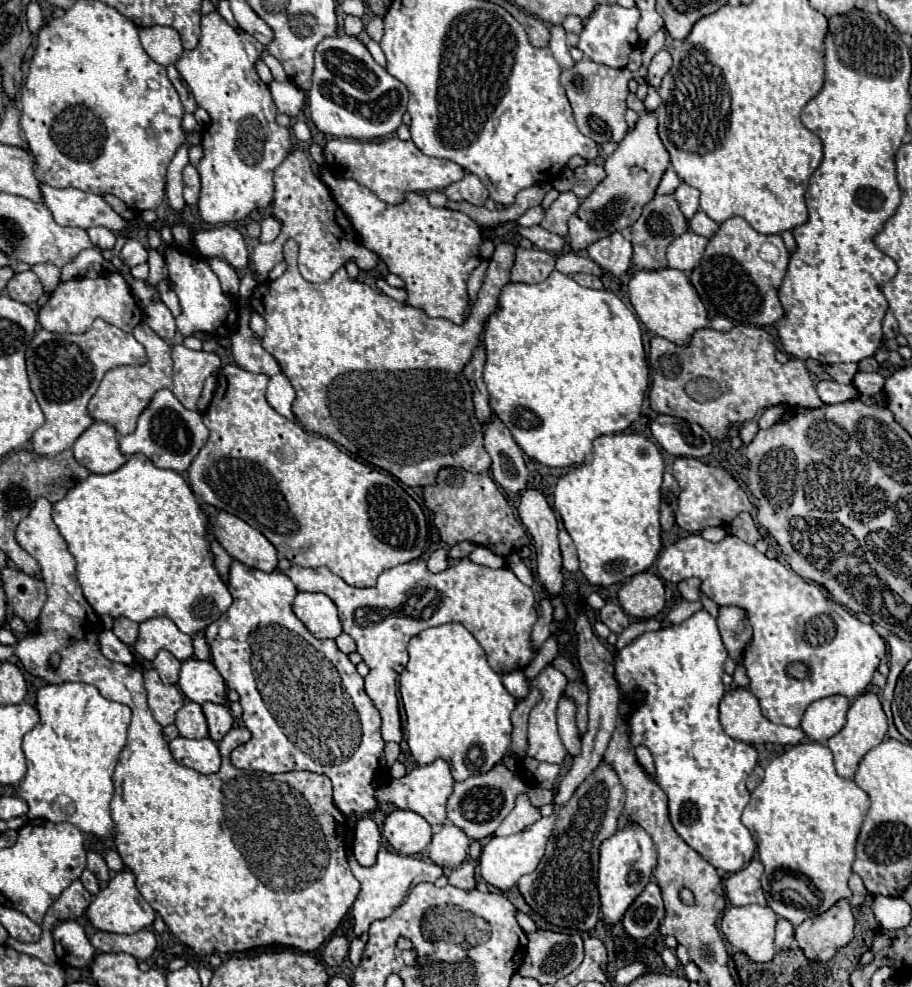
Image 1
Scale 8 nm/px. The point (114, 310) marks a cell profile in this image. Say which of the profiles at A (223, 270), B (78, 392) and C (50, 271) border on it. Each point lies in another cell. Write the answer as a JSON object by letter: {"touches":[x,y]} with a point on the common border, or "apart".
{"A":"apart","B":{"touches":[88,328]},"C":{"touches":[54,290]}}

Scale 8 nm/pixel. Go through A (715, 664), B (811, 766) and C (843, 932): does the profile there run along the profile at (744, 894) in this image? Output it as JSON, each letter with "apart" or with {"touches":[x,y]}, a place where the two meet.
{"A":{"touches":[743,867]},"B":{"touches":[761,877]},"C":"apart"}

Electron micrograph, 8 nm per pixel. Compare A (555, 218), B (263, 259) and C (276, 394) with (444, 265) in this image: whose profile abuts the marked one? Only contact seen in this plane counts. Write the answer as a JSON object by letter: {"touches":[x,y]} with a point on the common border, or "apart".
{"A":"apart","B":{"touches":[347,218]},"C":"apart"}

